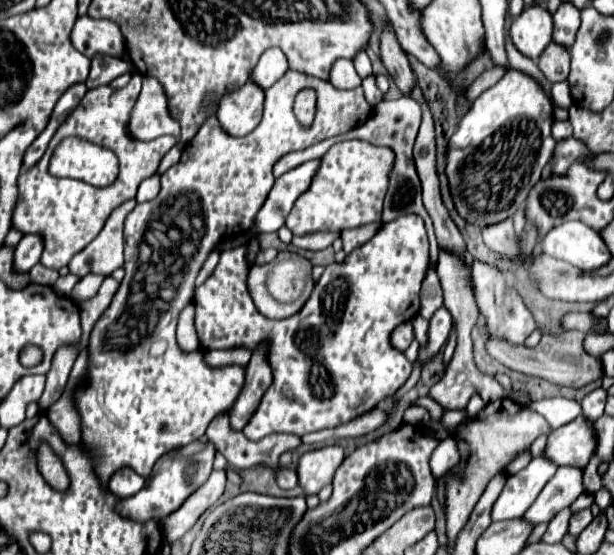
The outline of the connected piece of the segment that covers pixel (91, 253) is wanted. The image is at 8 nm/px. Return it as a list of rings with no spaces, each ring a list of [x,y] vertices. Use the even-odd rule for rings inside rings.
[[[119,205],[109,215],[105,229],[69,261],[69,271],[83,277],[89,273],[111,275],[123,267],[123,219],[129,213],[127,205]]]

